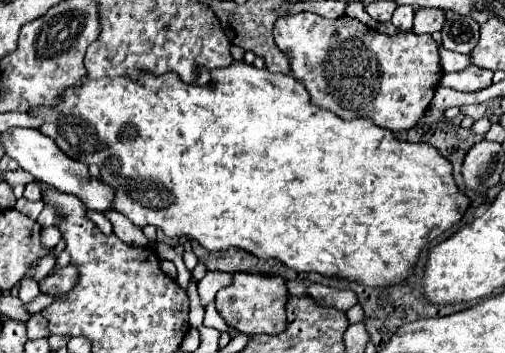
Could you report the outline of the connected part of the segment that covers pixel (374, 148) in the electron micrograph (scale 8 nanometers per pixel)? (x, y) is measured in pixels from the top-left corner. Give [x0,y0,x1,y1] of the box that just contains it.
[27,59,469,287]

